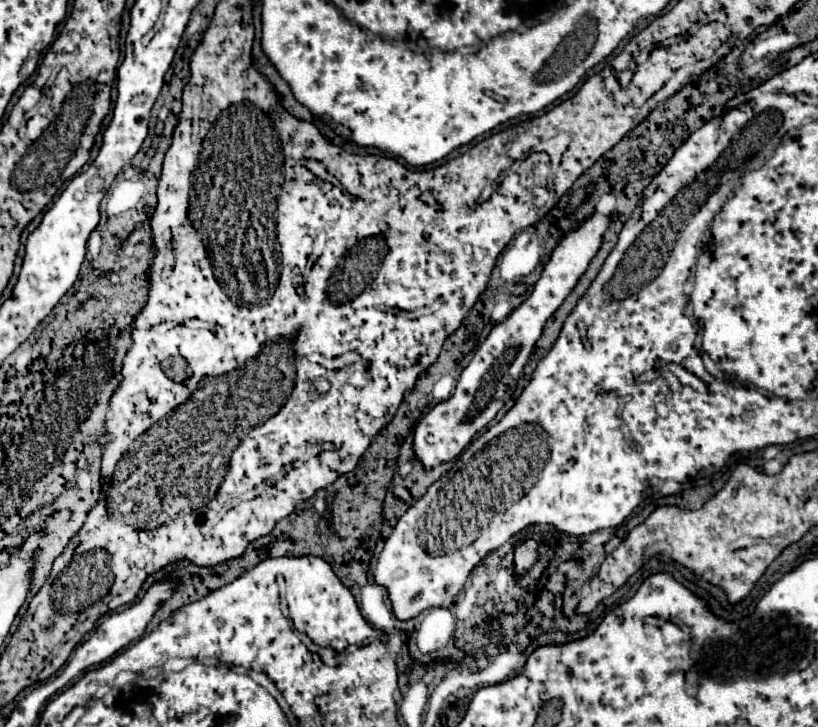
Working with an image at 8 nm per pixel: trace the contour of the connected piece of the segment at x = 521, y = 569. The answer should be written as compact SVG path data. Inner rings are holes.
M526 541L522 543L520 547L516 547L516 553L514 553L514 565L516 565L516 575L524 575L532 563L536 561L538 553L536 553L536 541Z

